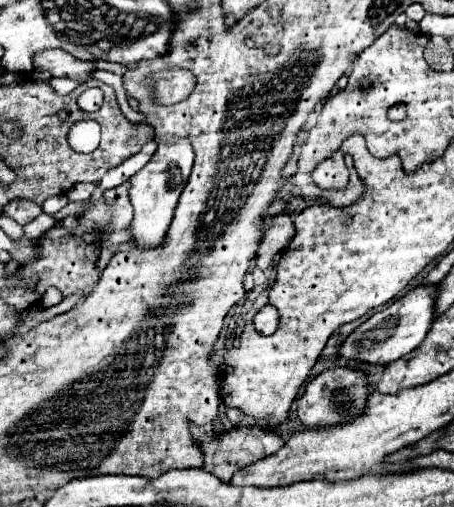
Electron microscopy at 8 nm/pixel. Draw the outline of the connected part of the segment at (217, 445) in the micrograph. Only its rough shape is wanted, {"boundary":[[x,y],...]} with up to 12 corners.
{"boundary":[[235,427],[203,435],[203,469],[223,481],[277,453],[279,435]]}

